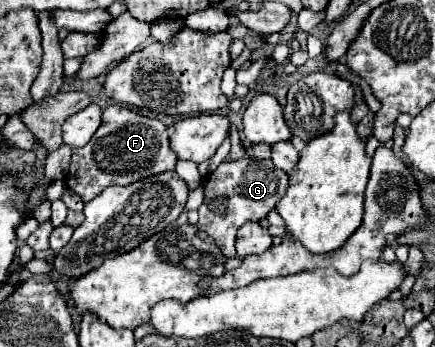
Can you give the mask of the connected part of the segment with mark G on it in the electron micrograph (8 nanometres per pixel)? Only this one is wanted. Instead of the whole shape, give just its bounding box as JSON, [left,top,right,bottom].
[198,158,288,258]

